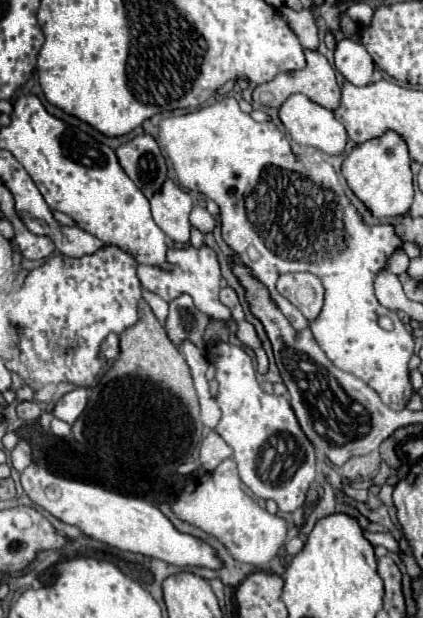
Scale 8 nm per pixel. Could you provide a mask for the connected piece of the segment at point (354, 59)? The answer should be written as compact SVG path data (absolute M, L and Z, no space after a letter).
M342 38L336 46L336 70L354 86L366 86L372 80L374 62L366 48L350 38Z

